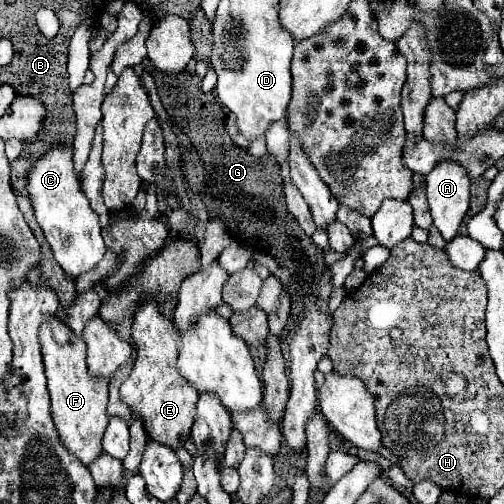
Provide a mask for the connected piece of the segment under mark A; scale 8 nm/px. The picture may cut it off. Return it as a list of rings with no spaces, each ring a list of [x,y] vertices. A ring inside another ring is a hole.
[[[439,162],[427,174],[427,200],[435,228],[449,242],[469,210],[469,178],[459,162]]]

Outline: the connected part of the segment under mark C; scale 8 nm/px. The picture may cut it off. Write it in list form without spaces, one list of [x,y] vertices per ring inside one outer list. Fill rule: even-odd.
[[[71,142],[55,144],[31,166],[31,170],[27,172],[27,192],[35,210],[35,218],[65,274],[75,278],[101,262],[107,248],[101,238],[99,216],[93,214],[91,204],[81,190],[81,180],[77,178],[73,164]]]

